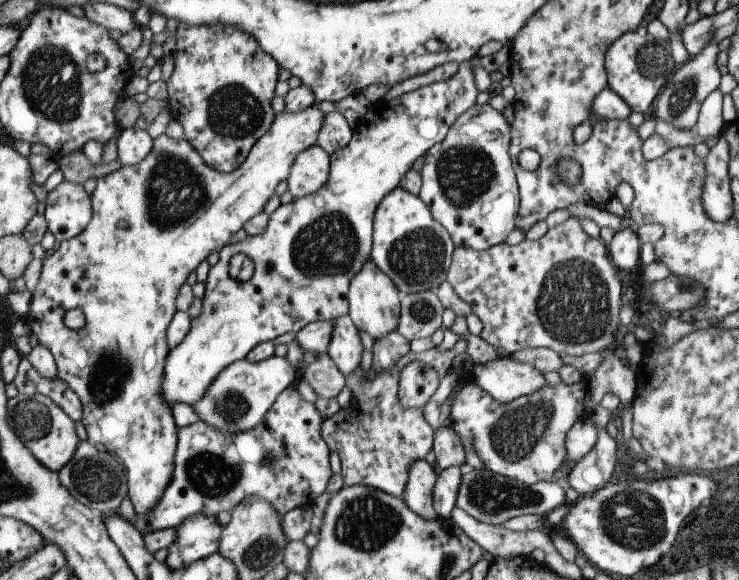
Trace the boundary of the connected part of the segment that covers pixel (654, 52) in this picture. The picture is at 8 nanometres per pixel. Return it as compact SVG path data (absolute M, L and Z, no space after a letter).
M641 30L622 34L607 47L604 54L606 86L624 100L631 111L644 115L675 68L669 55L669 40L661 42Z

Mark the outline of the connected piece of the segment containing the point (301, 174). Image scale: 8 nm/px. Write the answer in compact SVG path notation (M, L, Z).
M315 142L297 154L286 178L292 198L315 192L328 177L329 155Z

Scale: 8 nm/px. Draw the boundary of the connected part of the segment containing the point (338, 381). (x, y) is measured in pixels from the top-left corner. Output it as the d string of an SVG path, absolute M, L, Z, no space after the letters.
M326 352L316 355L317 360L309 365L305 364L299 376L311 386L318 398L335 398L346 386L344 374L339 372Z

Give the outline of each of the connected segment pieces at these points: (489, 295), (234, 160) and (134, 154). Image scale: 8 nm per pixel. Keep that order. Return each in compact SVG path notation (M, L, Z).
M575 217L547 229L537 240L523 239L514 246L503 242L486 251L454 247L445 281L463 302L469 304L470 312L482 324L479 337L494 349L504 348L512 354L526 348L543 347L557 354L581 356L607 350L617 332L621 284L616 266L608 257L606 245L599 238L585 235Z
M179 22L174 34L176 47L171 56L173 68L165 82L167 109L181 125L183 138L199 153L207 166L220 173L231 172L245 160L250 148L274 121L270 100L278 81L278 64L261 50L251 34L234 26L189 26Z
M122 129L116 138L116 156L121 165L137 164L151 150L153 139L145 129Z

